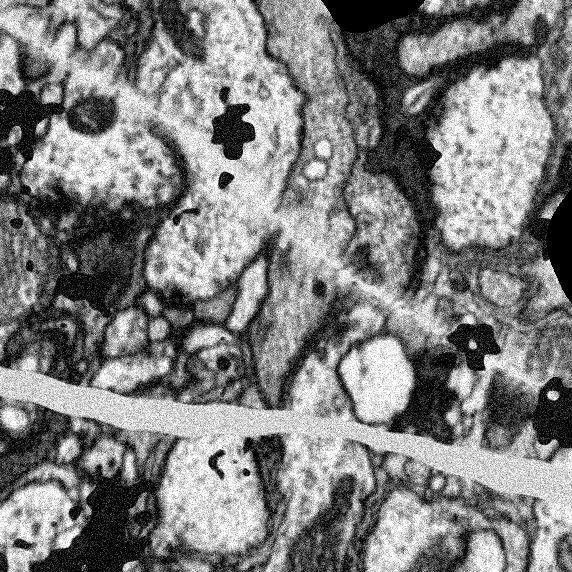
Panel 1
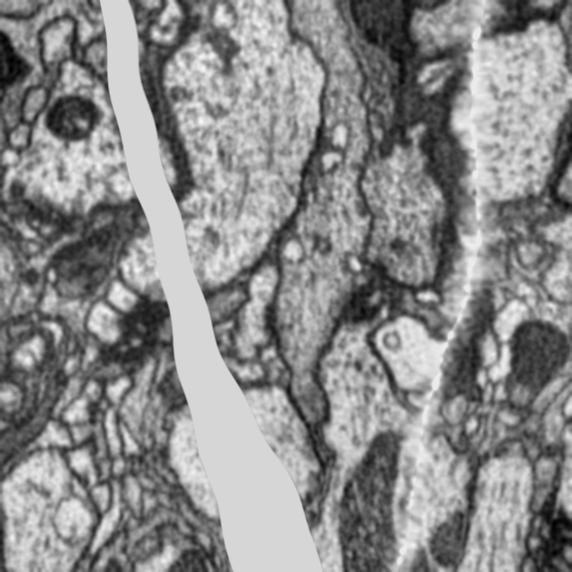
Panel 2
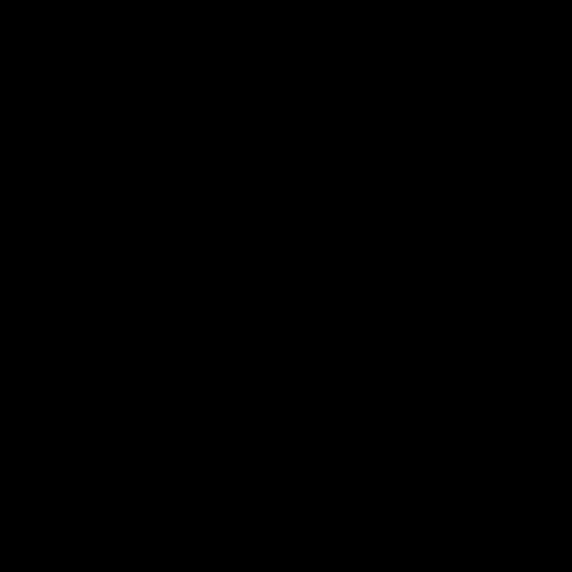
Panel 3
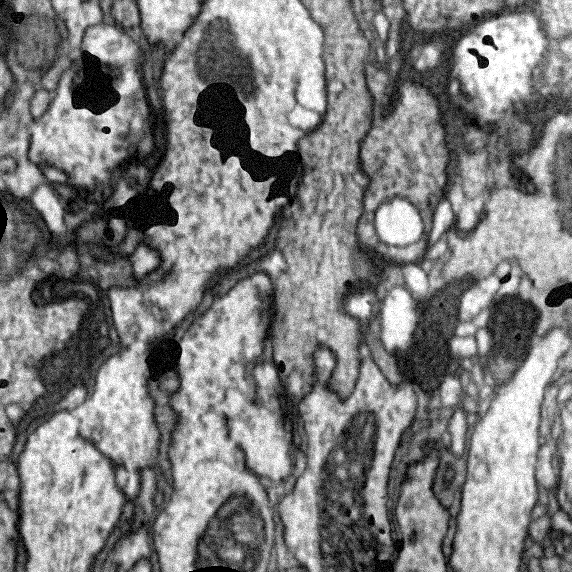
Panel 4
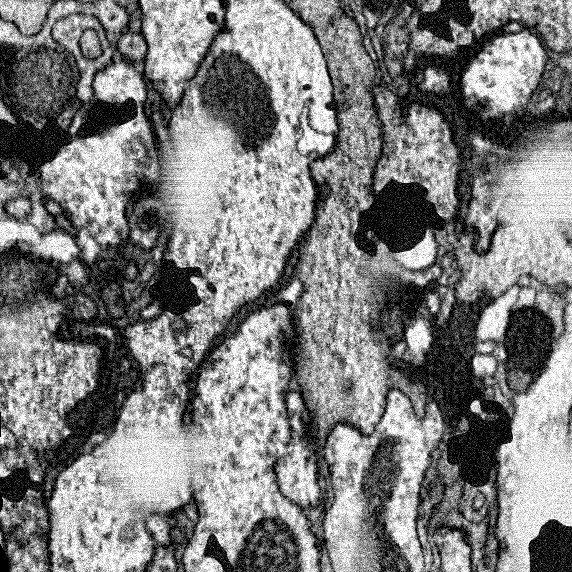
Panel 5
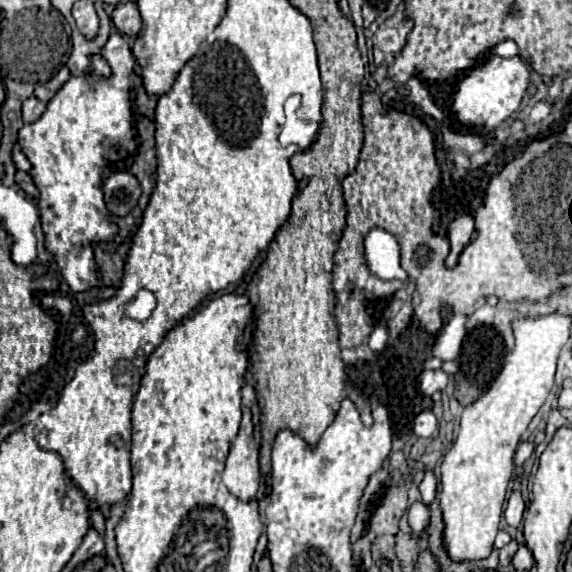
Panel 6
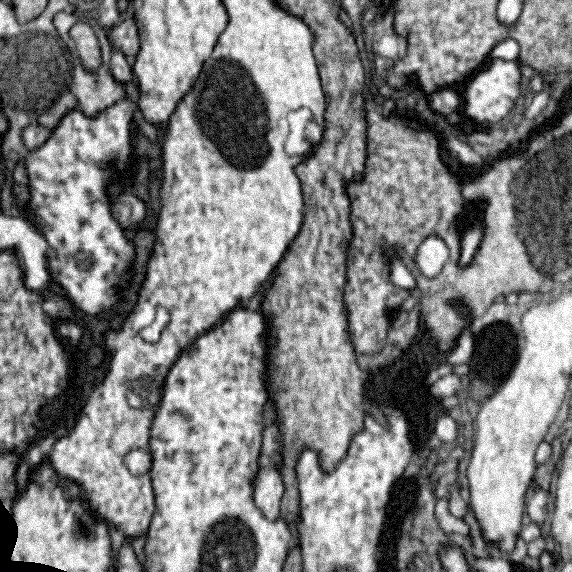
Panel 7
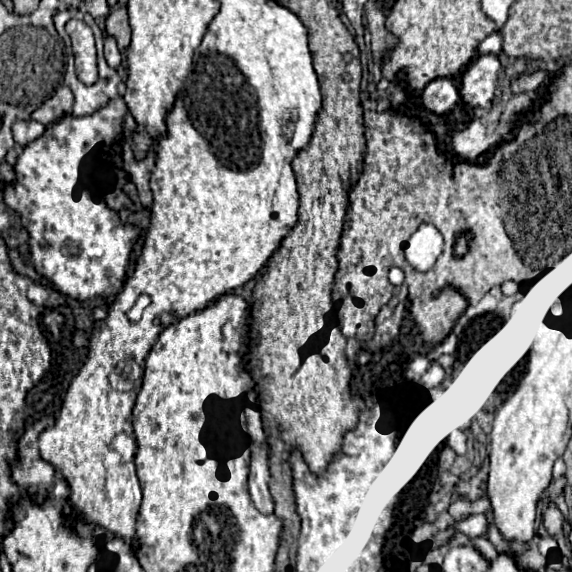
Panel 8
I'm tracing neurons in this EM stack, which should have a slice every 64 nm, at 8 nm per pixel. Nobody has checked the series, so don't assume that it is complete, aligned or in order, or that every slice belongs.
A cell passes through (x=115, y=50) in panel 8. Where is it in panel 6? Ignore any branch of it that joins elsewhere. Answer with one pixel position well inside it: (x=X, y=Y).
(x=88, y=124)

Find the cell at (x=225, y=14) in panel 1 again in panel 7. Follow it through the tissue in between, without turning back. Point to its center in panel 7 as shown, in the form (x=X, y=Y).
(x=232, y=203)

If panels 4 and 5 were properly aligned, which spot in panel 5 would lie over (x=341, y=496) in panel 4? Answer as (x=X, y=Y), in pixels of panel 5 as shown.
(x=370, y=519)

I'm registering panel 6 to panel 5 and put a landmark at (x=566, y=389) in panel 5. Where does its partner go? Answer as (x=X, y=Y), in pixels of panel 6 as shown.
(x=516, y=411)

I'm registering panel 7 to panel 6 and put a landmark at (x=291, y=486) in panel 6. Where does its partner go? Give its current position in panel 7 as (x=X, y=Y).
(x=314, y=496)

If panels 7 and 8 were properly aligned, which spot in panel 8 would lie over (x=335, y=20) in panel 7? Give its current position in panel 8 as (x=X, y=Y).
(x=331, y=17)

